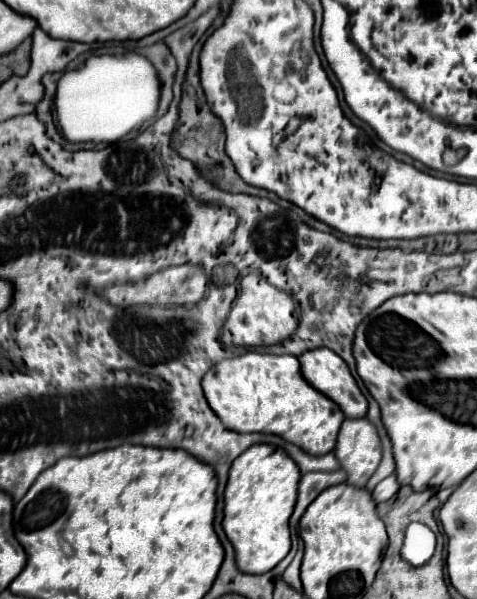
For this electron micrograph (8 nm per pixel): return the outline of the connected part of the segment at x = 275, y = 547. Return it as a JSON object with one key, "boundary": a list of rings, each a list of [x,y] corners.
{"boundary":[[[253,445],[231,465],[225,487],[223,531],[235,547],[239,571],[251,575],[267,573],[289,553],[289,517],[297,501],[299,477],[297,465],[271,445]]]}

